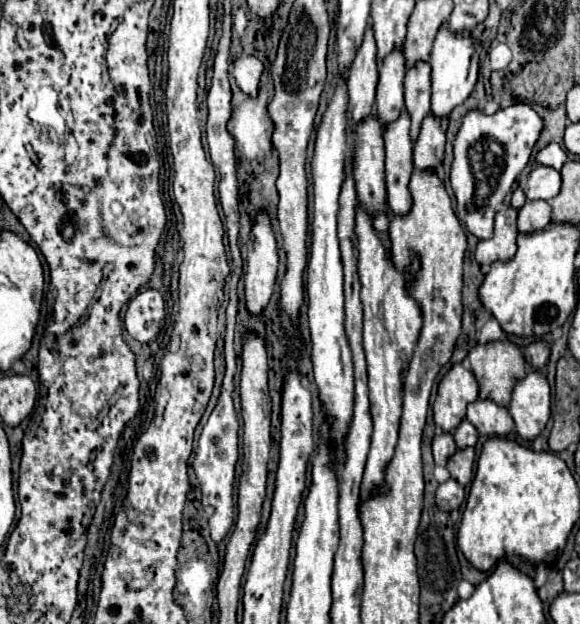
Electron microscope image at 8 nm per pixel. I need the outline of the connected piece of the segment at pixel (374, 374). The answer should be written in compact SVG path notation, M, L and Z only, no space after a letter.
M359 208L357 226L359 238L359 280L361 280L361 302L363 302L363 348L367 356L369 374L369 400L373 418L371 450L367 456L367 468L361 484L361 498L367 498L373 486L381 486L383 470L393 458L393 448L397 444L401 402L403 402L403 372L409 366L417 336L421 330L421 310L417 302L407 294L405 274L393 266L391 256L383 248L377 232L371 226L371 218Z

